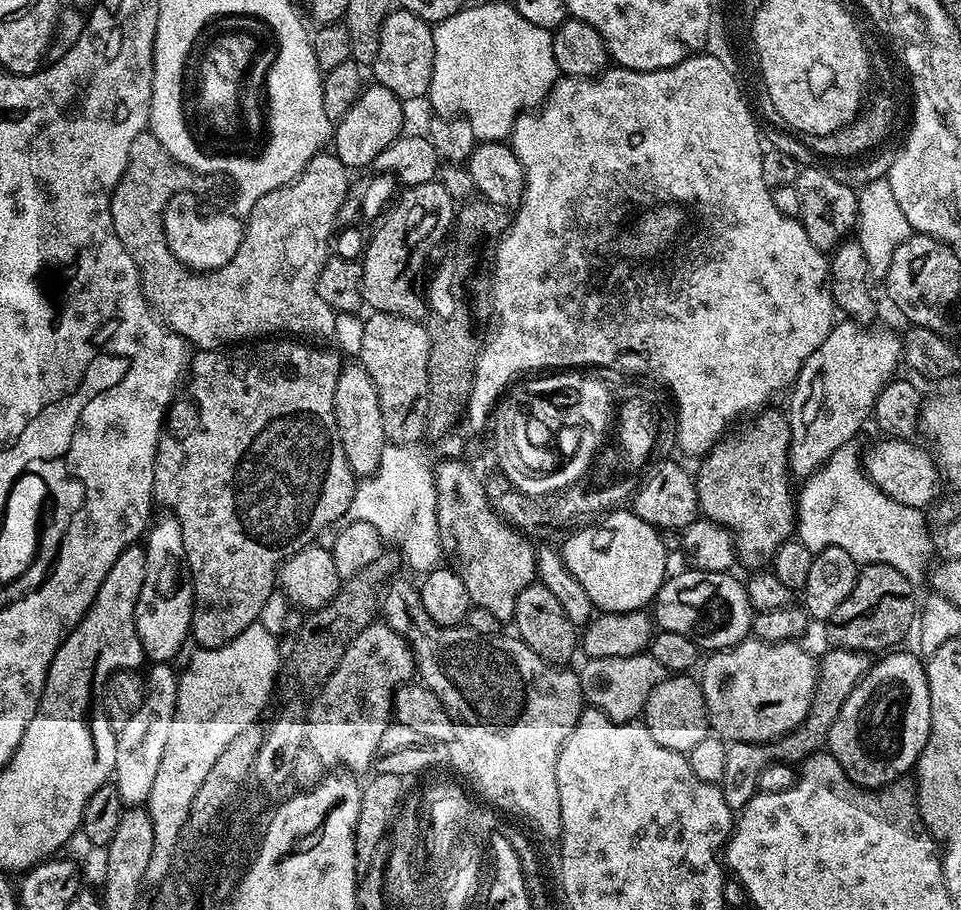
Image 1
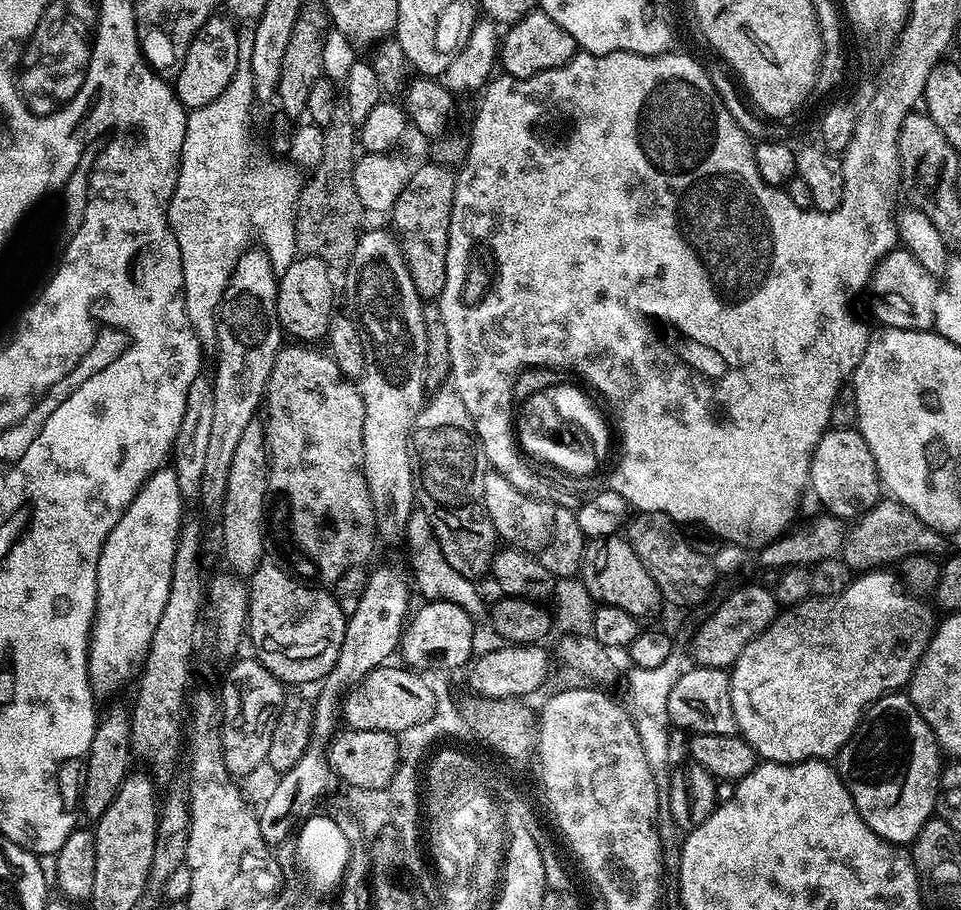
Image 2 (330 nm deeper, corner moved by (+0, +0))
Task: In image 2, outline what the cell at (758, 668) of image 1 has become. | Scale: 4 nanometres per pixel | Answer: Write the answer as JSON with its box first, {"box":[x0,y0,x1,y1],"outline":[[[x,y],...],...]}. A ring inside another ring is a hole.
{"box":[728,570,934,764],"outline":[[[873,570],[857,575],[855,579],[853,579],[852,583],[848,585],[848,588],[846,590],[842,590],[842,594],[838,594],[837,596],[825,596],[823,598],[809,598],[802,601],[800,604],[795,604],[793,608],[783,609],[783,611],[777,615],[776,619],[773,620],[772,625],[770,625],[770,627],[768,627],[768,629],[762,634],[758,634],[753,640],[751,640],[751,642],[742,650],[742,654],[738,654],[736,663],[731,665],[730,675],[728,678],[728,685],[730,686],[730,702],[732,703],[734,718],[736,719],[736,731],[739,735],[744,737],[746,742],[750,742],[750,746],[754,749],[757,757],[759,757],[761,761],[771,762],[773,764],[799,764],[801,760],[824,760],[825,758],[835,757],[837,753],[839,753],[840,747],[842,747],[843,744],[856,733],[856,727],[860,725],[860,719],[864,716],[864,711],[867,710],[879,696],[887,696],[889,692],[903,689],[905,685],[907,685],[908,681],[912,679],[912,671],[916,668],[916,663],[924,656],[924,651],[928,649],[928,643],[932,641],[932,634],[934,631],[934,619],[932,620],[933,609],[931,607],[928,609],[927,606],[924,605],[927,603],[925,603],[923,599],[917,598],[905,591],[902,587],[901,581],[897,579],[893,573],[892,577],[888,572],[891,571]]]}

